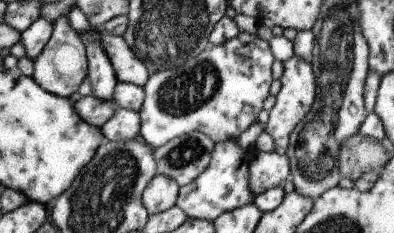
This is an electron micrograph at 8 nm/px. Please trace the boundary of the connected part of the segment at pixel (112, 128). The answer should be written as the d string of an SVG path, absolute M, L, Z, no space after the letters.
M115 107L114 115L100 126L104 140L109 142L133 141L139 132L138 113L129 109Z

